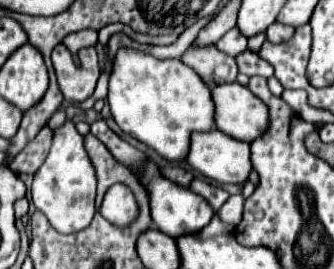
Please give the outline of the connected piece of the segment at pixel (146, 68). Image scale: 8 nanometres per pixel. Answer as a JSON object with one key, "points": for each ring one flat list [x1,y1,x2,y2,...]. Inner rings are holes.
{"points":[[121,47,109,77,109,107,115,123,137,141,155,149,169,161,187,157,191,131,213,129,213,103,209,87,181,59,155,59,139,49]]}

